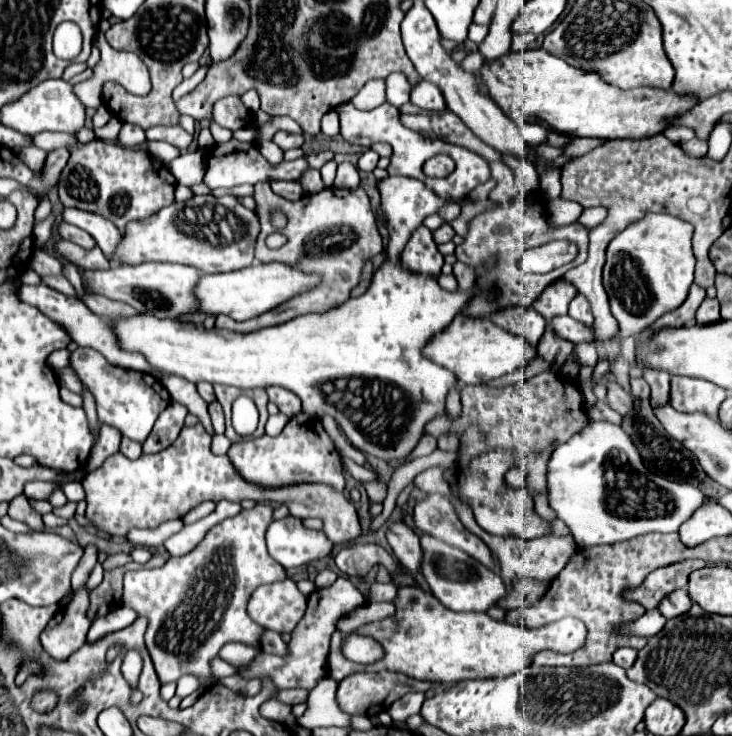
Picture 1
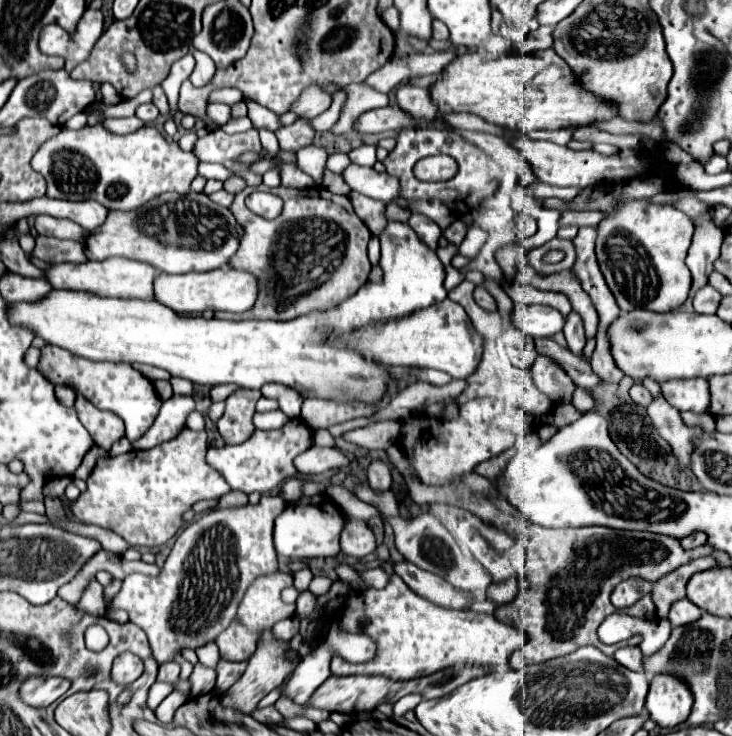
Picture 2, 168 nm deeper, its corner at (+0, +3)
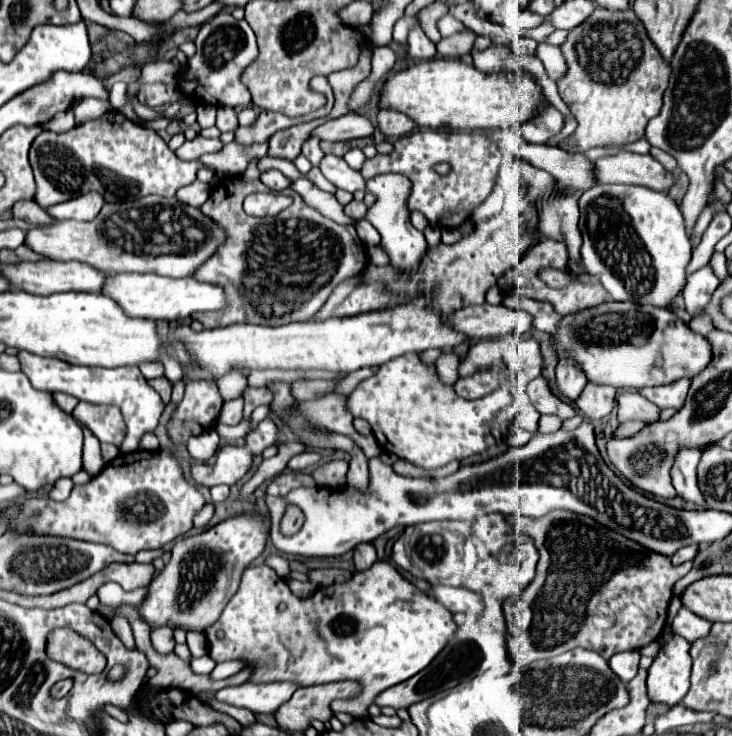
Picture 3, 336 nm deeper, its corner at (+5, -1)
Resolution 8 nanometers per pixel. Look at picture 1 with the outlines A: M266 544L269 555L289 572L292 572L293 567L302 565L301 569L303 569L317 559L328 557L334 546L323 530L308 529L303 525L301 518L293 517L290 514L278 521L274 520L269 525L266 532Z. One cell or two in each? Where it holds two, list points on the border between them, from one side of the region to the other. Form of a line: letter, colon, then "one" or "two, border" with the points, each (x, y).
A: one

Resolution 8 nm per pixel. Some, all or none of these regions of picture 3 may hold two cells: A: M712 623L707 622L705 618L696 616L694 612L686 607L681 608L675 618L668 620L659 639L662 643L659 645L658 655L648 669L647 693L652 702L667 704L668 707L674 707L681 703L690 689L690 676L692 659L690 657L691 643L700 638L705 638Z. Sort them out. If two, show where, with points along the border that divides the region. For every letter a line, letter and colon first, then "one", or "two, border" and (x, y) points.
A: two, border (668, 622), (673, 631), (691, 642)

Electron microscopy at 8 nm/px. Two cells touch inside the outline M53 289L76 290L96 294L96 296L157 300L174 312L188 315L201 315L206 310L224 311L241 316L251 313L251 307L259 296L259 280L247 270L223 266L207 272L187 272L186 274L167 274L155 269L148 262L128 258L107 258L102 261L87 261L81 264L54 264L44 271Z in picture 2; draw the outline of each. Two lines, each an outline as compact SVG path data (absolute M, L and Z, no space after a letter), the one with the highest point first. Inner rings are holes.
M120 257L87 261L81 264L54 264L44 271L53 289L76 290L96 294L96 296L136 300L154 300L154 281L159 274L162 274L161 271L148 262Z
M223 266L207 272L187 272L186 274L162 273L154 281L154 300L162 302L174 312L201 315L206 310L224 311L241 316L251 313L251 307L259 296L259 280L247 270Z

